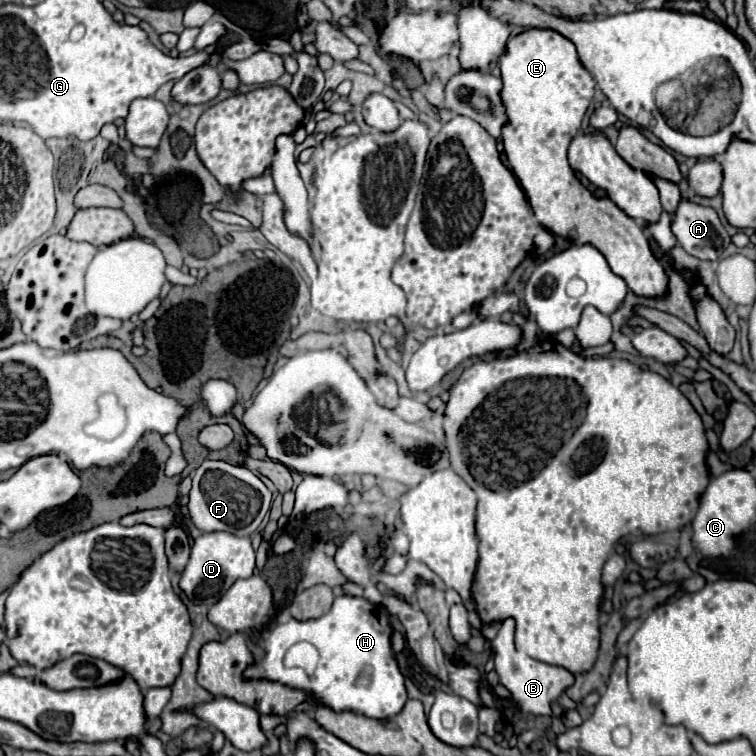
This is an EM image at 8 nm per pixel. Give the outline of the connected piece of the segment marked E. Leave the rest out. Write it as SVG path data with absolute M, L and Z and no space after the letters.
M530 29L530 31L524 31L508 41L508 51L500 57L498 65L500 65L502 81L504 81L502 101L504 101L504 107L508 113L508 121L510 121L502 129L504 151L506 151L508 163L512 167L514 175L518 177L540 225L560 237L572 237L572 233L576 233L576 241L580 245L588 243L588 245L596 247L606 257L610 269L616 275L620 275L636 295L644 295L644 297L664 295L666 285L668 285L666 269L654 257L650 243L646 241L640 225L632 217L628 217L622 209L618 209L610 199L596 199L576 179L574 171L568 165L568 159L566 159L568 145L576 137L582 117L586 115L586 109L588 109L588 105L594 97L594 89L596 89L592 75L584 69L584 65L578 59L574 43L550 29Z

